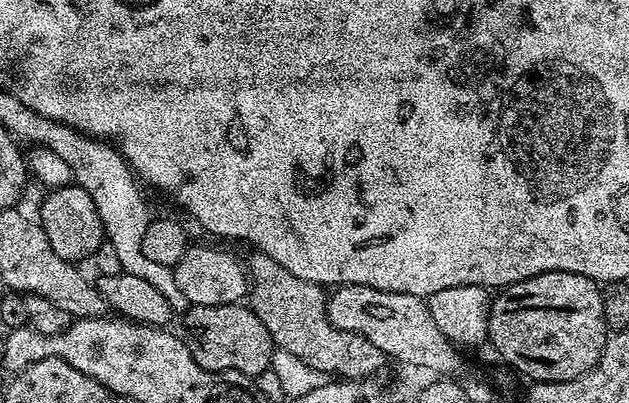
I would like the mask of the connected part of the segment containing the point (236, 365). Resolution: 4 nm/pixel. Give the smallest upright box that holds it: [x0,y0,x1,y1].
[183,304,274,376]

